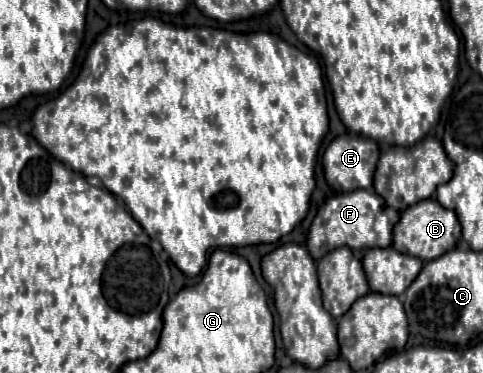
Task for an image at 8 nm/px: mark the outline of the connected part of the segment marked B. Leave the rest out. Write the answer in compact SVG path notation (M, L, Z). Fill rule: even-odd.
M436 198L420 200L406 210L402 210L400 220L396 222L392 230L392 246L398 252L412 254L420 260L432 260L432 256L440 256L440 252L448 252L448 248L454 248L460 240L460 222L456 214L444 206Z

